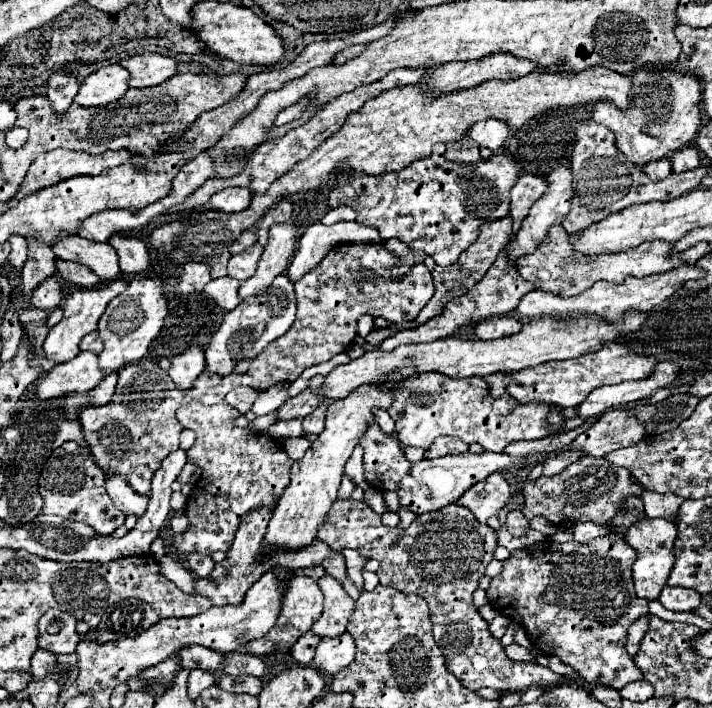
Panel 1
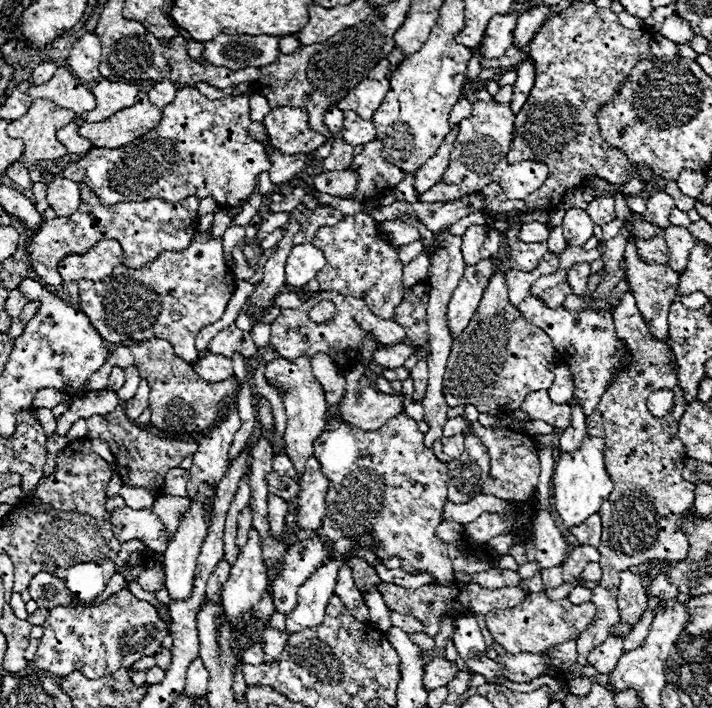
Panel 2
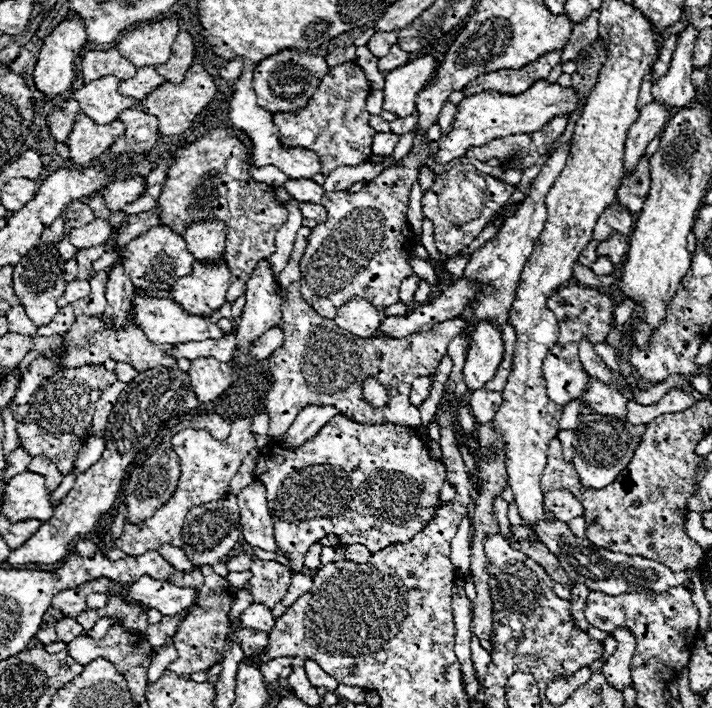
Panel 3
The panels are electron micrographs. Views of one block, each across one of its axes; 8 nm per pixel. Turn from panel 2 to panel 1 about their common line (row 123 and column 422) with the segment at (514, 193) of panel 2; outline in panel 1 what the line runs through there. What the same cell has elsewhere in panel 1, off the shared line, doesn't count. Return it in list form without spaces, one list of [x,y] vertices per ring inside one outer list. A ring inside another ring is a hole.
[[[378,424],[370,426],[370,430],[360,438],[360,446],[364,448],[364,476],[368,484],[374,490],[386,492],[394,490],[400,496],[400,504],[410,508],[416,514],[424,514],[430,510],[438,510],[442,506],[452,504],[462,496],[462,490],[468,490],[478,480],[484,480],[492,472],[500,470],[522,470],[532,468],[552,454],[530,454],[530,456],[508,456],[508,454],[494,454],[494,452],[482,452],[482,454],[460,454],[460,456],[446,456],[436,460],[422,460],[418,464],[410,464],[404,456],[404,450],[400,442],[394,436],[388,436],[380,430]]]

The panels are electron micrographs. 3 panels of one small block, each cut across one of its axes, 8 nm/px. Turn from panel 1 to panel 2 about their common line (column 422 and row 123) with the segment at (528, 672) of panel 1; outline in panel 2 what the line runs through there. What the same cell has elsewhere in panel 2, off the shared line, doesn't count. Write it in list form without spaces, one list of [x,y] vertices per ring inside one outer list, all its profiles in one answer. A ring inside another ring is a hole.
[[[572,2],[572,6],[566,8],[564,12],[552,14],[548,20],[544,20],[540,30],[534,34],[532,42],[528,44],[530,56],[536,64],[536,82],[534,82],[534,88],[530,90],[526,104],[516,114],[508,160],[510,164],[522,162],[522,160],[544,162],[550,172],[548,184],[540,186],[536,192],[532,192],[524,200],[506,202],[507,198],[501,186],[492,182],[481,190],[490,212],[510,212],[510,210],[526,212],[530,208],[546,208],[550,212],[558,208],[562,202],[562,196],[570,188],[578,186],[586,176],[598,176],[616,186],[624,186],[632,178],[644,178],[644,180],[652,178],[652,172],[646,164],[632,166],[620,148],[608,146],[606,140],[600,136],[600,126],[598,126],[600,106],[606,104],[622,88],[626,76],[632,72],[634,64],[642,56],[652,58],[650,40],[652,40],[652,34],[648,30],[630,30],[622,26],[618,16],[610,8],[598,8],[594,2]]]

